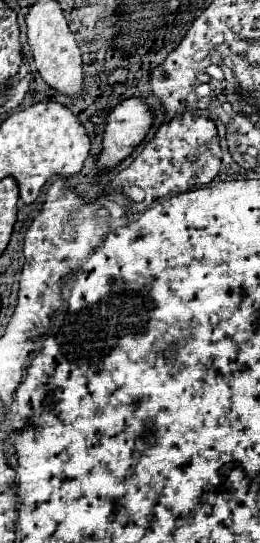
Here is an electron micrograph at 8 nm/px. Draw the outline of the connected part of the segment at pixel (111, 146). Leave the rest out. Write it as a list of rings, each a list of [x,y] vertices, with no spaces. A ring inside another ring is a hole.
[[[138,97],[124,99],[108,115],[98,171],[110,171],[122,163],[148,135],[152,127],[152,109]]]

